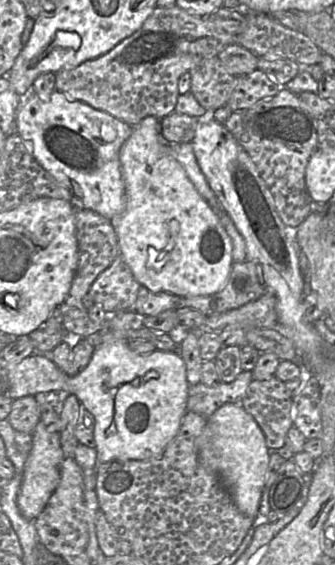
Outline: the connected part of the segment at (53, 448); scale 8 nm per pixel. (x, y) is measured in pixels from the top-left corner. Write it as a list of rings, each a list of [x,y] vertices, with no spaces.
[[[40,420],[32,433],[32,448],[24,466],[24,477],[17,495],[17,505],[27,519],[36,519],[60,483],[61,464],[65,459],[59,432],[51,432]]]

